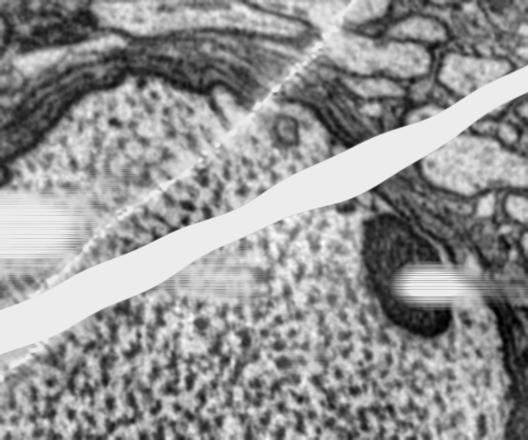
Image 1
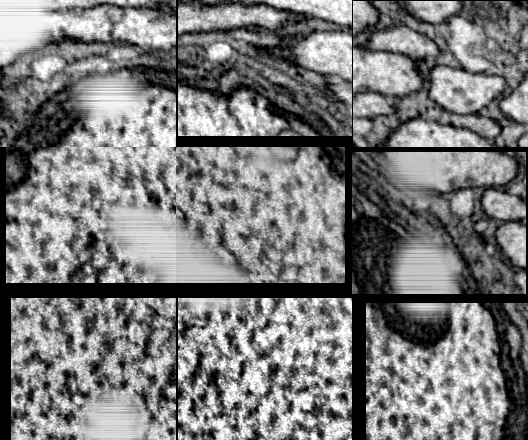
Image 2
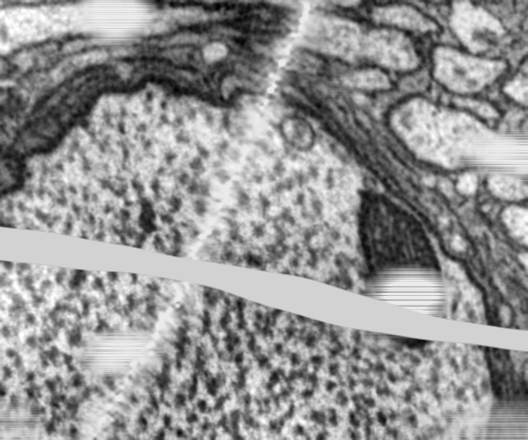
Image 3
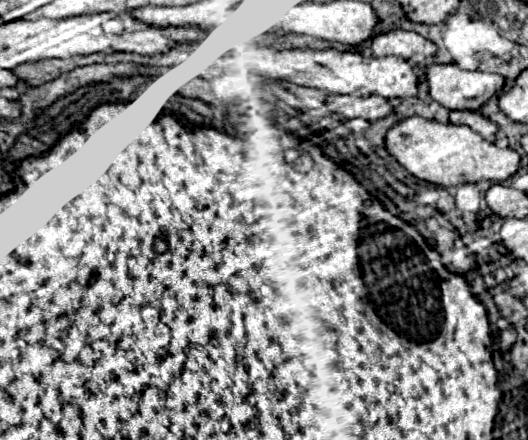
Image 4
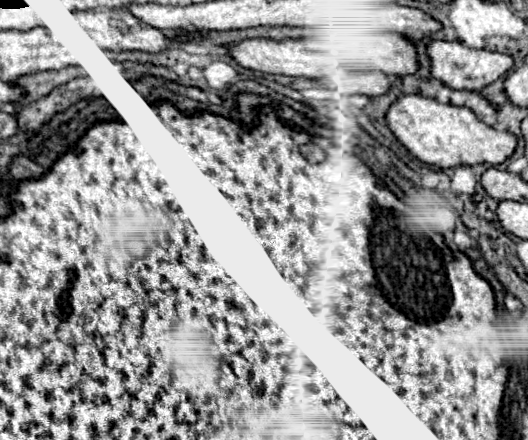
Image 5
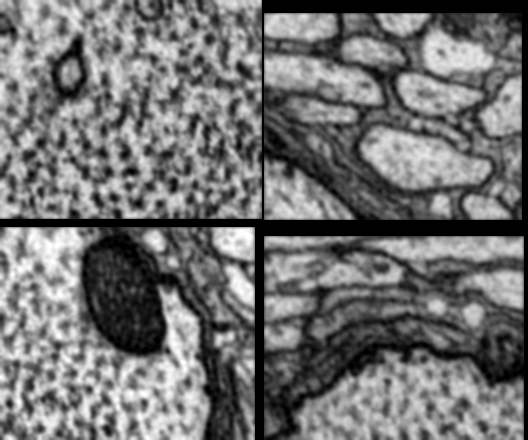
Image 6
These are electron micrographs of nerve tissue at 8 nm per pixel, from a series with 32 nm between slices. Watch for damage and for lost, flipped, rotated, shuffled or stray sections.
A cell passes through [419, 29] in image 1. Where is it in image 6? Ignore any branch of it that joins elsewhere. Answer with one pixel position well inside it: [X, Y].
[366, 50]

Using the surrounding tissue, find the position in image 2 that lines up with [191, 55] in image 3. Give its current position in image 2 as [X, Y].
[194, 56]

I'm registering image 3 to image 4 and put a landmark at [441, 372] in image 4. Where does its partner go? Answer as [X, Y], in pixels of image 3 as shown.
[435, 375]

